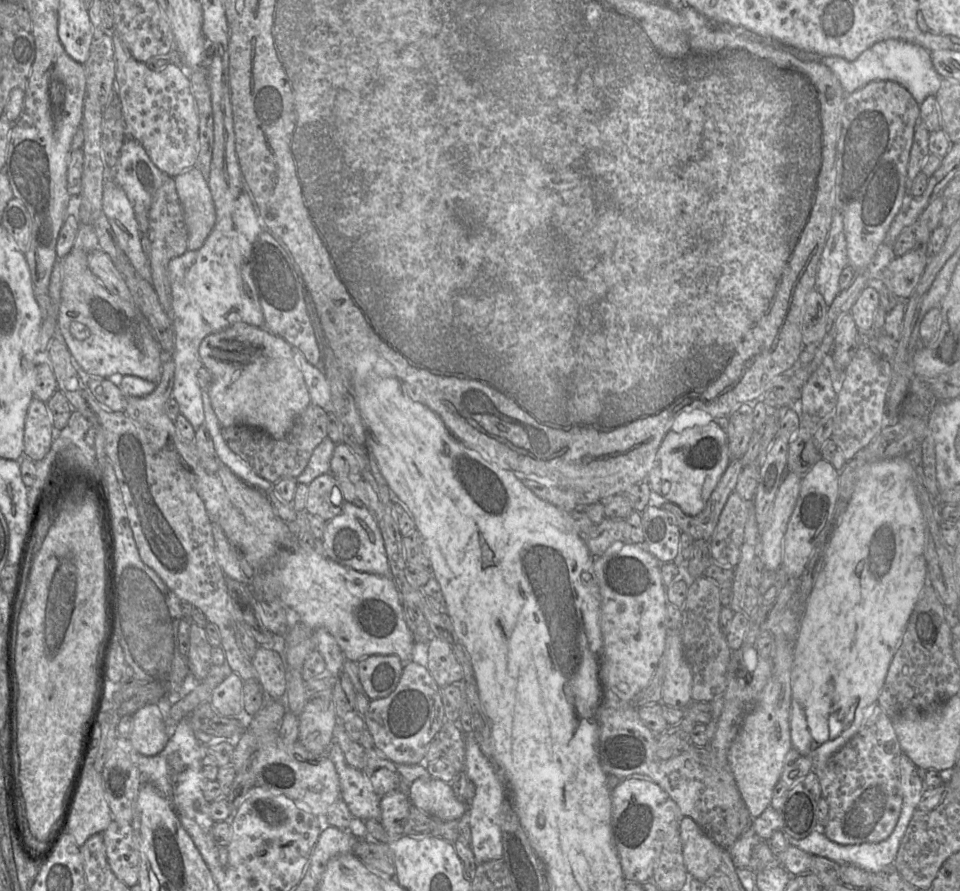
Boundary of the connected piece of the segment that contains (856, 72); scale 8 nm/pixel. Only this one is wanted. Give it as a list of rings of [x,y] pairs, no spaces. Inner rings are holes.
[[[898,39],[877,42],[854,61],[837,56],[823,56],[821,63],[836,75],[846,94],[851,94],[872,81],[888,80],[906,88],[918,105],[926,97],[935,96],[943,79],[933,66],[930,51],[918,44]]]

